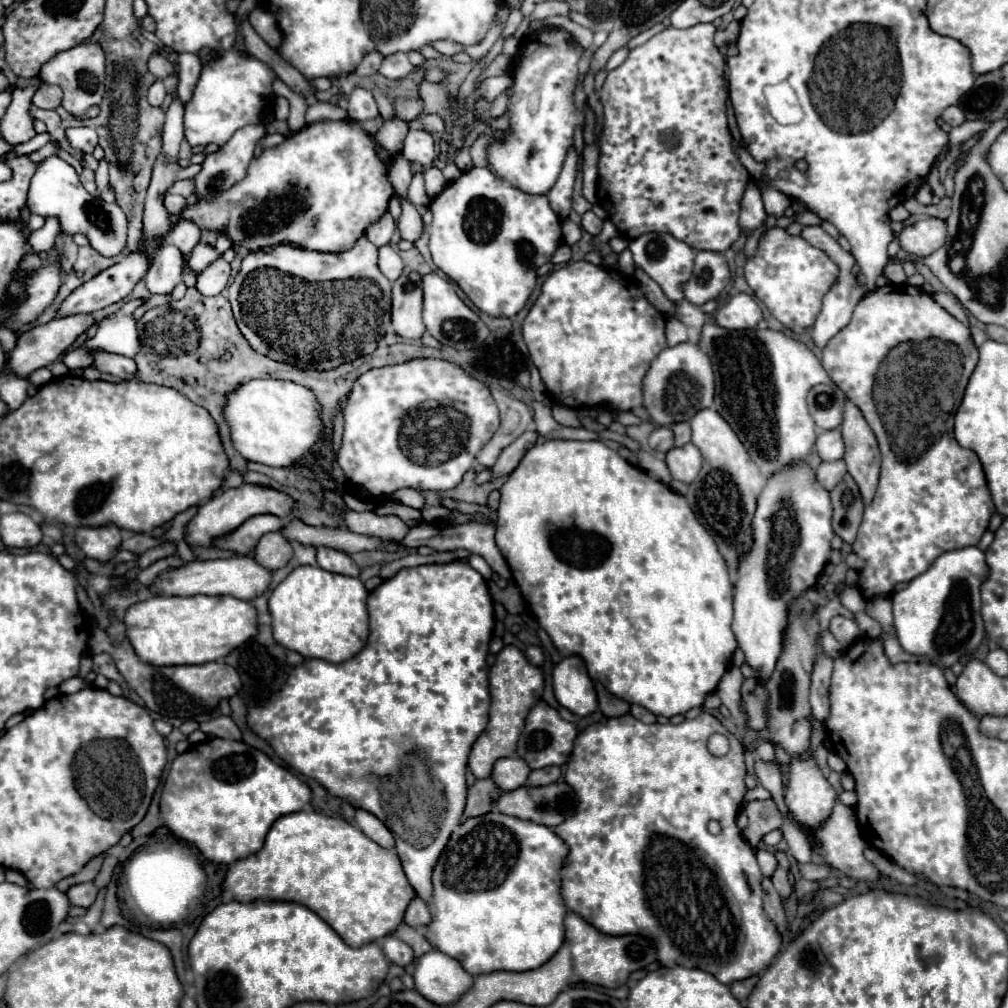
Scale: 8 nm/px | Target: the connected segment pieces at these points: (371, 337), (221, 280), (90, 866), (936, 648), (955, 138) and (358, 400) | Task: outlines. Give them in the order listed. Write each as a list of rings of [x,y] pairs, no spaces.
[[[365,235],[343,253],[309,251],[285,243],[255,249],[245,255],[241,271],[229,287],[233,315],[251,349],[275,361],[311,371],[335,369],[347,361],[371,355],[381,337],[381,319],[387,313],[389,297],[391,283],[381,275],[377,267],[377,247]]]
[[[217,259],[215,263],[211,263],[199,277],[197,277],[197,291],[205,297],[215,297],[219,295],[227,281],[229,281],[229,273],[231,273],[231,267],[225,259]]]
[[[105,853],[105,855],[99,855],[99,857],[93,857],[79,873],[75,873],[75,875],[71,875],[71,877],[65,877],[63,881],[59,881],[57,883],[57,889],[59,891],[67,891],[67,889],[71,889],[73,885],[79,885],[79,883],[87,883],[87,881],[93,881],[95,879],[95,875],[99,873],[99,869],[101,869],[101,863],[103,863],[103,859],[107,857],[109,853]]]
[[[979,547],[953,549],[939,555],[931,567],[905,589],[891,595],[893,625],[901,647],[913,655],[927,655],[951,667],[979,647],[985,637],[979,585],[987,573],[985,553]]]
[[[965,121],[963,125],[957,125],[949,131],[949,143],[947,147],[957,147],[957,145],[963,145],[967,143],[969,139],[973,139],[977,133],[983,133],[991,127],[991,123],[985,123],[985,121]]]
[[[415,359],[363,373],[349,393],[343,419],[345,433],[337,463],[345,471],[351,491],[361,499],[375,501],[401,487],[447,491],[459,485],[463,475],[471,469],[479,449],[495,435],[495,429],[499,427],[499,409],[489,387],[467,377],[467,373],[457,365],[451,365],[451,361]]]

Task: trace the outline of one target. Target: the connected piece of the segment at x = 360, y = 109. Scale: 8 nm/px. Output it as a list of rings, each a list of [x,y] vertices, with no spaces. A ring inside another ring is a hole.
[[[355,89],[349,97],[349,109],[347,109],[351,119],[357,121],[365,121],[365,119],[377,119],[379,111],[377,111],[377,103],[371,95],[371,91],[367,89]]]

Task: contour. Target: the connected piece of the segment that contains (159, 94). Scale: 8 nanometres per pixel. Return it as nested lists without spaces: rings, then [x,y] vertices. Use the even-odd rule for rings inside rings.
[[[155,81],[155,83],[151,85],[147,97],[149,97],[149,103],[151,103],[151,105],[161,105],[161,103],[165,101],[165,95],[167,95],[167,91],[165,91],[163,81]]]

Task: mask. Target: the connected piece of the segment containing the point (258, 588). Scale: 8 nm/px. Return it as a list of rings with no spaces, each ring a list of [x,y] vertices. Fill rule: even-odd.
[[[233,555],[229,559],[215,559],[215,561],[193,561],[175,571],[157,577],[151,589],[159,589],[165,595],[233,595],[237,599],[251,601],[263,595],[271,585],[273,573],[263,569],[253,557]]]

